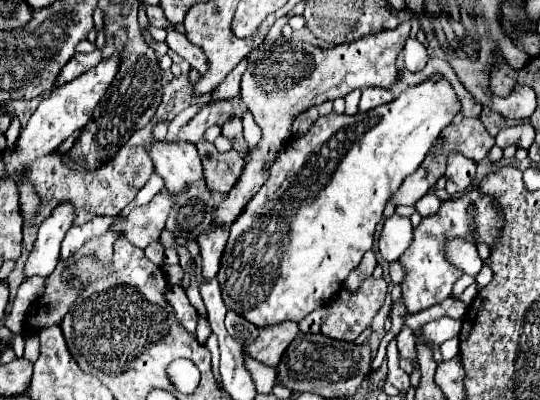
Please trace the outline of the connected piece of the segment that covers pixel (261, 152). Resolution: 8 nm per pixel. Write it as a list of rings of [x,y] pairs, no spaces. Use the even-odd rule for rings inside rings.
[[[410,21],[400,23],[396,29],[388,29],[388,31],[380,31],[380,33],[372,33],[370,37],[362,37],[358,41],[352,41],[350,45],[336,45],[332,49],[322,49],[322,47],[314,47],[302,41],[294,41],[294,39],[276,39],[274,43],[264,43],[258,49],[252,49],[252,53],[248,55],[248,69],[242,77],[242,101],[244,105],[252,111],[258,127],[262,129],[262,139],[256,147],[250,147],[244,159],[244,169],[240,179],[236,181],[236,185],[230,189],[230,193],[226,195],[226,199],[216,207],[216,215],[214,215],[214,223],[220,225],[232,225],[232,221],[242,213],[244,205],[250,201],[250,197],[260,189],[260,185],[266,181],[266,171],[270,161],[274,159],[274,153],[278,149],[282,149],[284,141],[288,141],[290,137],[290,127],[296,115],[304,113],[308,107],[312,105],[320,105],[324,101],[332,101],[336,97],[346,97],[350,91],[354,89],[366,89],[366,87],[384,87],[390,89],[394,83],[400,81],[400,67],[396,63],[398,53],[404,49],[404,43],[408,39],[410,33]]]

